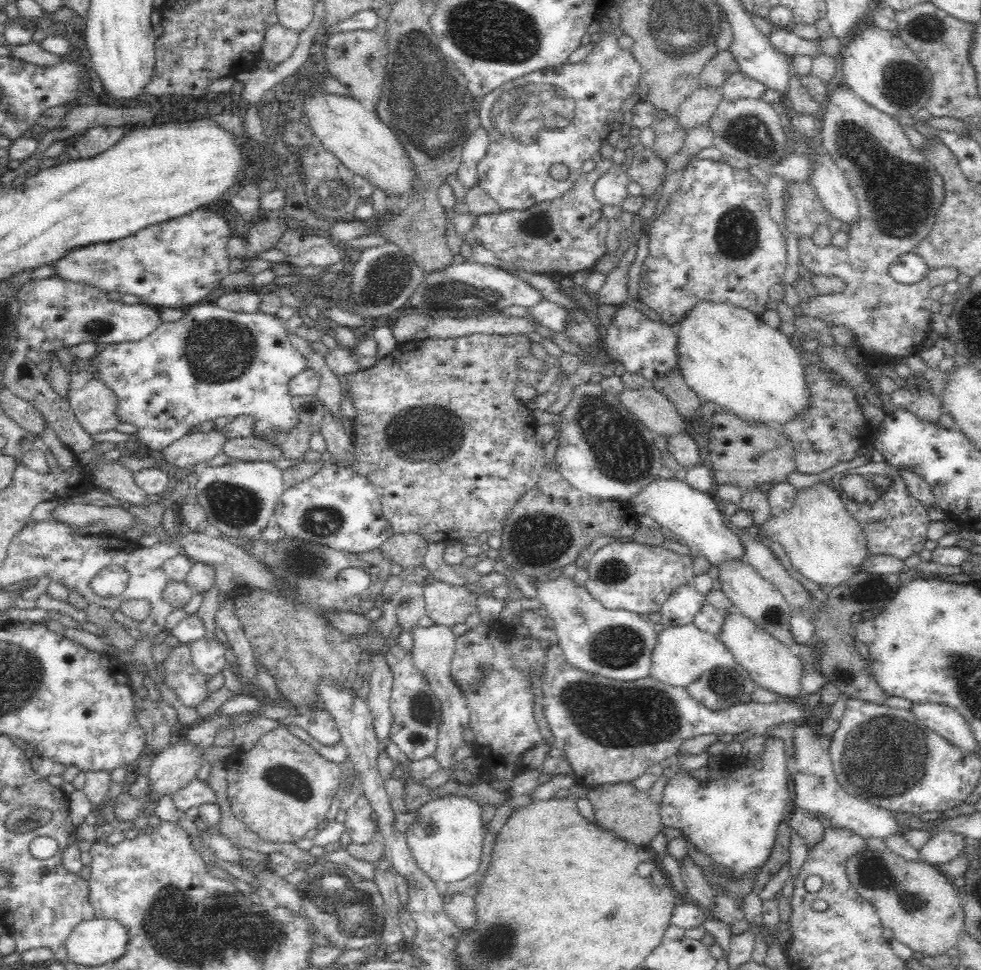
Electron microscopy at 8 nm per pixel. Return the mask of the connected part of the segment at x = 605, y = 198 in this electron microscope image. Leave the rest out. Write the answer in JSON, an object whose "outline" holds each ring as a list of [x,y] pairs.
{"outline":[[[622,164],[612,165],[594,183],[593,193],[602,206],[620,205],[629,197],[627,172]]]}

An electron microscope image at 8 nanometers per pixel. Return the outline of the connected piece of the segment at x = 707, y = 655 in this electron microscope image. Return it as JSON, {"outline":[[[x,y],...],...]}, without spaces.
{"outline":[[[693,622],[684,626],[664,627],[657,634],[649,666],[652,678],[672,686],[685,687],[704,671],[714,667],[734,667],[744,672],[740,664],[735,662],[730,649],[720,641],[718,634],[700,630]]]}

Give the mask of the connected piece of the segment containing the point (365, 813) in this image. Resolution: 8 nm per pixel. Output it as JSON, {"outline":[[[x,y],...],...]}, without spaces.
{"outline":[[[364,793],[360,794],[354,804],[346,810],[345,831],[348,832],[352,842],[360,844],[377,837],[374,834],[376,821],[370,817],[372,812],[374,807]]]}

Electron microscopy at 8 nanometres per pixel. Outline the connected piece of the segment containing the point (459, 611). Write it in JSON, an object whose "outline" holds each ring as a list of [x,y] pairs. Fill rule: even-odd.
{"outline":[[[434,580],[424,588],[425,614],[435,625],[452,628],[476,612],[477,598],[472,589]]]}

